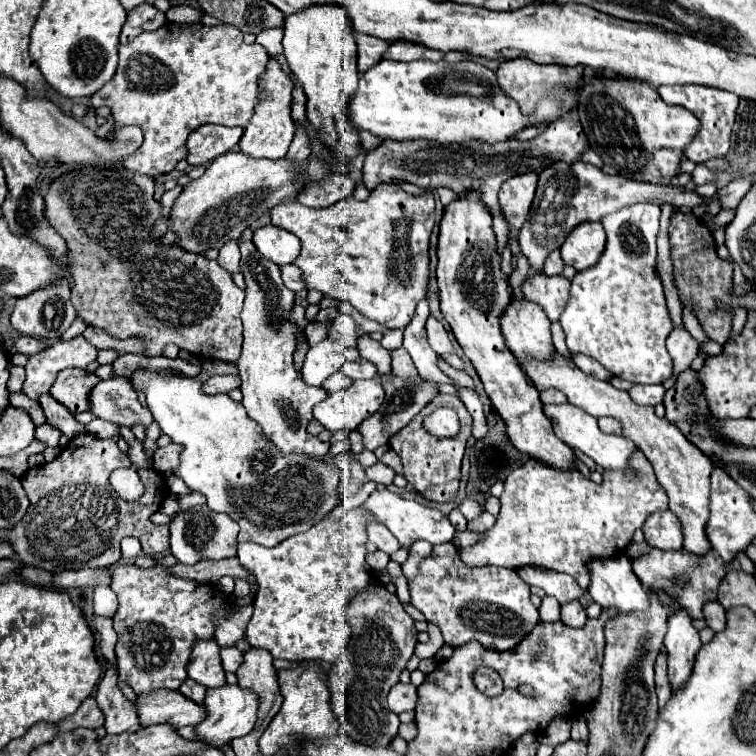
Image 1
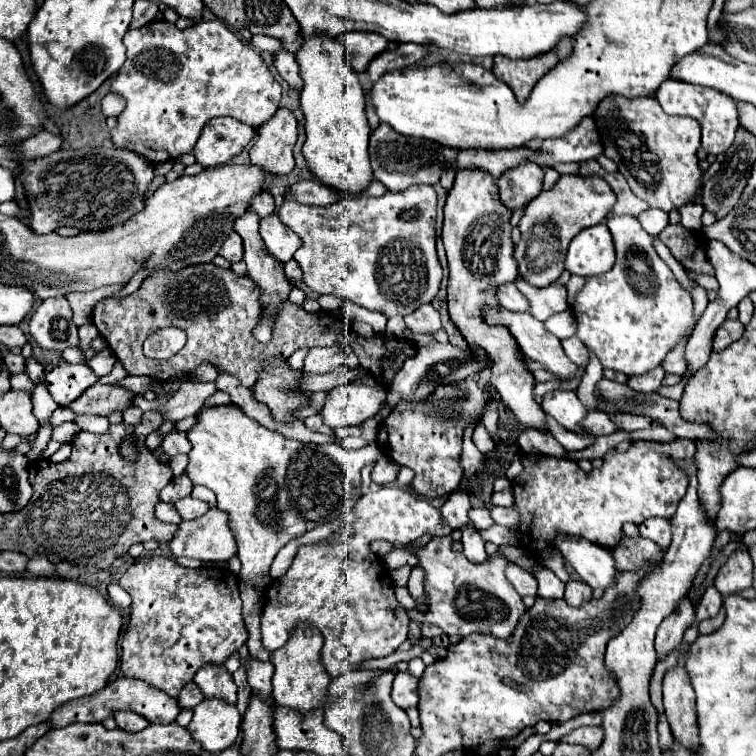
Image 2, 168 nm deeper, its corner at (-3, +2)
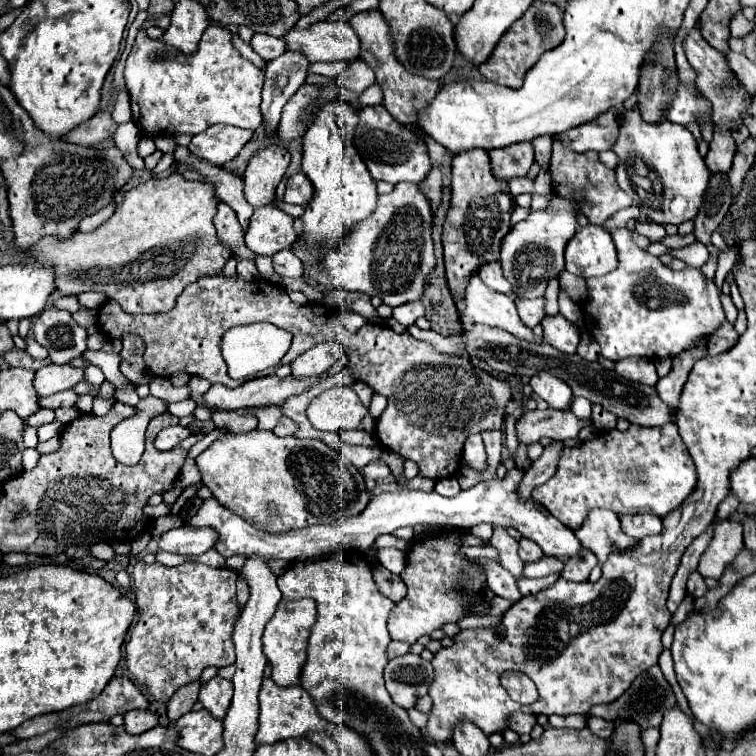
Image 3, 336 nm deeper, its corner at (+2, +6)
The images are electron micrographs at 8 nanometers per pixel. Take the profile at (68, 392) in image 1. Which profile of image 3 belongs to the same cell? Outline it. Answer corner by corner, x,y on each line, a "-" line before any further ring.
46,365
36,371
34,377
34,387
40,397
52,395
48,391
66,391
72,389
78,381
84,379
84,369
80,367
70,367
70,365

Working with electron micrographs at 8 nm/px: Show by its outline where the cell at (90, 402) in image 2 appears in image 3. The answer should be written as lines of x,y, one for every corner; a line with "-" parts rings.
68,389
64,393
54,393
52,397
40,397
38,401
40,401
40,407
58,409
58,407
72,407
72,405
76,405
76,399
78,399
78,395
72,389

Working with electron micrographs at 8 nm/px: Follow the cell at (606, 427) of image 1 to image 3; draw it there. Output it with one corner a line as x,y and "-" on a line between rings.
526,411
518,417
516,421
516,435
518,441
524,445
532,445
538,443
542,437
550,437
550,439
574,439
578,437
580,429
592,425
592,421
580,421
574,417
574,413
566,411

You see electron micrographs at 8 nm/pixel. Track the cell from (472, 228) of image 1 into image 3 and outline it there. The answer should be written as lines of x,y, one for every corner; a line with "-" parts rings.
472,149
472,153
458,153
452,161
452,199
446,215
442,245
446,279
452,295
458,299
464,295
468,279
480,265
500,259
500,241
510,231
510,215
514,199
508,193
508,183
500,181
490,171
490,157
484,149

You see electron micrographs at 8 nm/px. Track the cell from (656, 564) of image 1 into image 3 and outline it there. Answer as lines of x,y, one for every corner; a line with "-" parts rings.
592,509
592,513
588,513
584,525
580,529
576,529
574,533
586,549
596,553
600,563
604,563
614,549
624,551
636,543
632,537
628,537
620,529
618,515
608,509

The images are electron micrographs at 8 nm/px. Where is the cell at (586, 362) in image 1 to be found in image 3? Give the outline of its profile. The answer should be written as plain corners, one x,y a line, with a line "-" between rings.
546,315
542,319
544,339
562,353
576,353
580,341
580,327
568,321
564,315

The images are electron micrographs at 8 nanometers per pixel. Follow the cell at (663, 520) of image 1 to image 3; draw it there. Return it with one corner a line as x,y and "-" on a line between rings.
638,513
638,515
622,515
620,517
624,533
640,541
646,535
658,535
662,531
662,519
656,515
648,513

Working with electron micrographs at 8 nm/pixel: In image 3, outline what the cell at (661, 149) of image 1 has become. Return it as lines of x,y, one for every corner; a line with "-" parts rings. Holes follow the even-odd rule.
634,107
630,111
624,111
620,137
612,151
620,157
620,165
616,169
618,185
632,197
634,205
650,221
660,225
680,225
682,221
692,221
696,217
712,173
708,171
702,155
698,153
692,133
684,125
676,125
670,121
650,125
642,121
640,111
-
681,197
686,199
688,205
683,203
-
670,210
675,216
684,213
682,219
670,217

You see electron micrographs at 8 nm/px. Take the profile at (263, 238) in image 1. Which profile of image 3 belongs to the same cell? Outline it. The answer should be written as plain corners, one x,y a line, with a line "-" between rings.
274,205
254,209
246,231
246,247
256,255
272,257
276,251
290,247
298,239
294,217

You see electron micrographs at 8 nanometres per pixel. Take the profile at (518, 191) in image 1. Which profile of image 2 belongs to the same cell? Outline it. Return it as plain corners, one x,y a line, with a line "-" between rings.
521,163
499,177
499,195
509,211
523,209
531,199
535,199
543,189
545,171
535,163

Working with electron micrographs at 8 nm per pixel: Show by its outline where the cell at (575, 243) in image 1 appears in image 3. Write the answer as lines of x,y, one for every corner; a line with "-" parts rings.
586,225
576,231
566,245
566,271
584,279
600,277
616,269
618,257
612,237
598,225

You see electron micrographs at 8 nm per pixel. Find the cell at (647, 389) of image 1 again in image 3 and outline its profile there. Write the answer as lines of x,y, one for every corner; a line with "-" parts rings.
628,357
624,361
616,361
614,367
616,373
620,373
622,377
636,381
636,383
644,383
644,385
656,385
658,381
658,373
654,367
652,359
640,359
640,357

